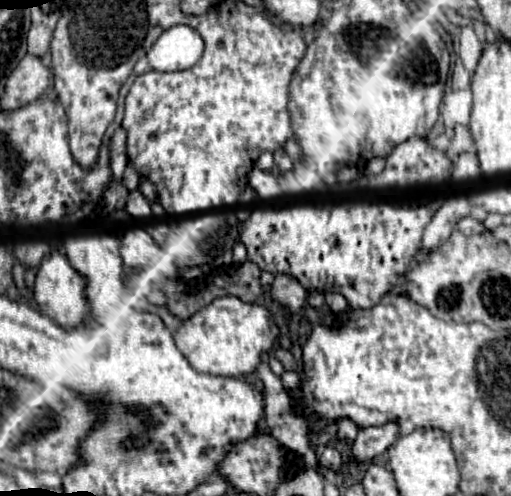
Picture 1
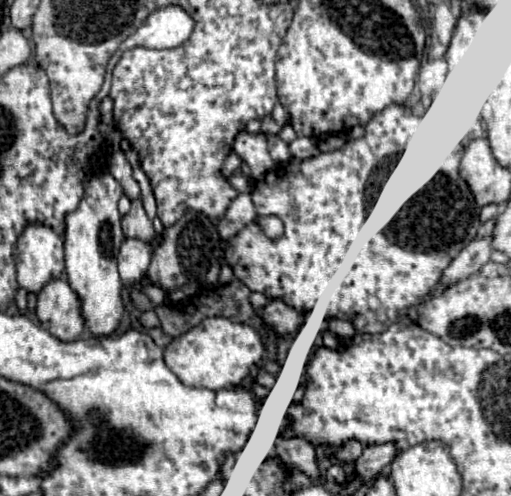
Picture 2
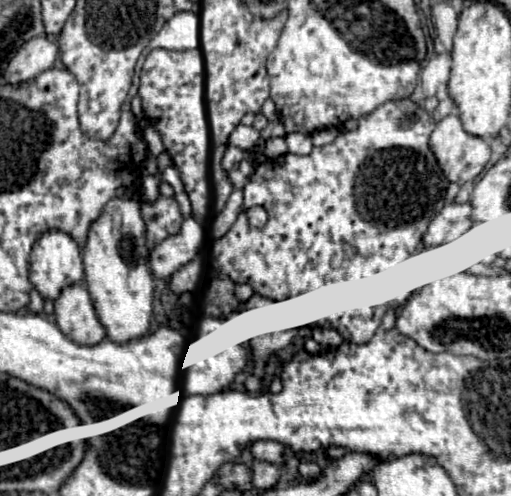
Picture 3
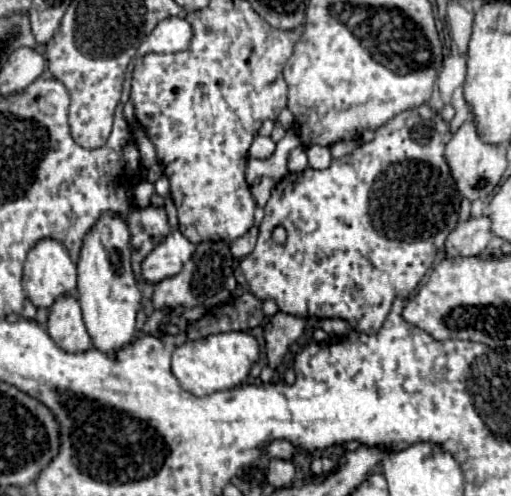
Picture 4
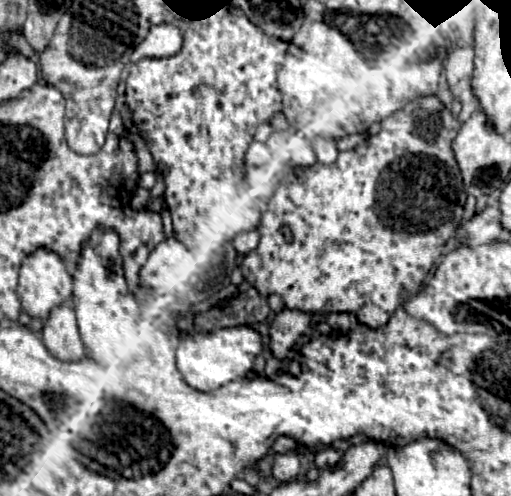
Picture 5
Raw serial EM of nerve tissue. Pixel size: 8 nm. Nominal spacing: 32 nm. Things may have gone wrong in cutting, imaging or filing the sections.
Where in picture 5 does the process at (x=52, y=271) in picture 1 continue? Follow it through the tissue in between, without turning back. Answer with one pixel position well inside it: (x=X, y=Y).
(x=60, y=333)

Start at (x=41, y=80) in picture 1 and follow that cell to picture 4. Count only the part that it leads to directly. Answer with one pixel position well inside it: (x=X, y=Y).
(x=26, y=66)

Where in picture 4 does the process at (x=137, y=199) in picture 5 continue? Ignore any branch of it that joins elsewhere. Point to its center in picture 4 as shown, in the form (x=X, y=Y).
(x=143, y=193)

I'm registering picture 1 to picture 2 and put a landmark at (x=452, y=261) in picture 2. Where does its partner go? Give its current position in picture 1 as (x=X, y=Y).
(x=434, y=216)

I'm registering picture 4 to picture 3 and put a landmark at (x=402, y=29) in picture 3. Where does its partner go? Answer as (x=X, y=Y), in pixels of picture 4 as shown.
(x=419, y=36)

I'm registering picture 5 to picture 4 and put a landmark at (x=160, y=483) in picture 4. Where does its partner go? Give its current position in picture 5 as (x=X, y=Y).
(x=166, y=477)

